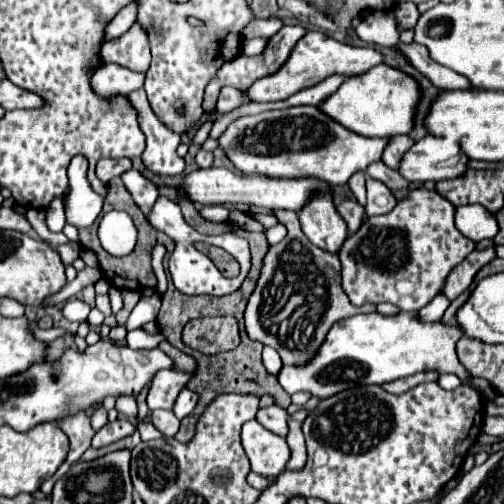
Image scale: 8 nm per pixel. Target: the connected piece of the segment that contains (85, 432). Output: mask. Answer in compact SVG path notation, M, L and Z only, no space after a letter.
M80 411L74 417L66 417L66 419L58 421L58 425L70 437L70 451L68 451L68 455L58 471L41 485L40 490L47 497L51 496L55 483L69 471L71 465L76 463L82 457L82 453L90 447L90 441L94 437L94 429L90 427L90 419L84 411Z

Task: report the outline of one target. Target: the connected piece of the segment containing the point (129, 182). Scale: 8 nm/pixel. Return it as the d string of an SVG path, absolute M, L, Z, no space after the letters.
M130 169L126 173L122 173L122 181L126 185L126 189L130 191L134 203L142 209L142 213L148 217L152 205L156 203L158 199L158 191L156 191L156 185L150 183L148 179L144 179L136 169Z

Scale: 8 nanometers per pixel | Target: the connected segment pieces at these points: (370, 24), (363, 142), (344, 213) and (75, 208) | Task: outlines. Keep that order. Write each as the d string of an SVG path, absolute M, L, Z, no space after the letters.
M390 9L390 11L374 11L368 19L360 21L360 25L356 27L356 33L366 43L388 45L388 47L398 45L400 35L398 35L394 9Z
M290 107L282 111L264 111L260 115L248 115L232 121L228 129L220 135L220 147L226 151L228 159L242 173L258 173L268 177L320 177L334 185L344 185L354 173L366 171L370 163L380 161L388 137L364 137L340 123L334 123L328 115L322 115L318 107Z
M346 199L344 203L338 205L338 211L340 211L340 217L346 221L348 225L348 233L354 233L360 223L362 223L362 215L364 215L364 209L356 203L356 201L350 201Z
M76 155L68 167L70 193L66 197L66 219L74 227L90 227L102 211L102 197L92 191L86 179L88 163Z

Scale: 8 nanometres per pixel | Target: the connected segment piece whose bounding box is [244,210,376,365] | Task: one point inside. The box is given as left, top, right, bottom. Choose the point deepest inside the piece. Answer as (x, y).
(296, 273)

